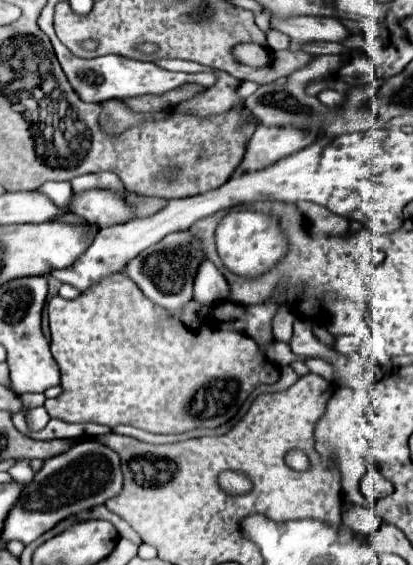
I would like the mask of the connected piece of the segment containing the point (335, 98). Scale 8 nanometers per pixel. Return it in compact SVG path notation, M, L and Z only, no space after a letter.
M323 90L317 94L317 98L327 104L327 106L337 106L337 104L343 104L345 102L345 96L343 92L337 92L337 90Z

